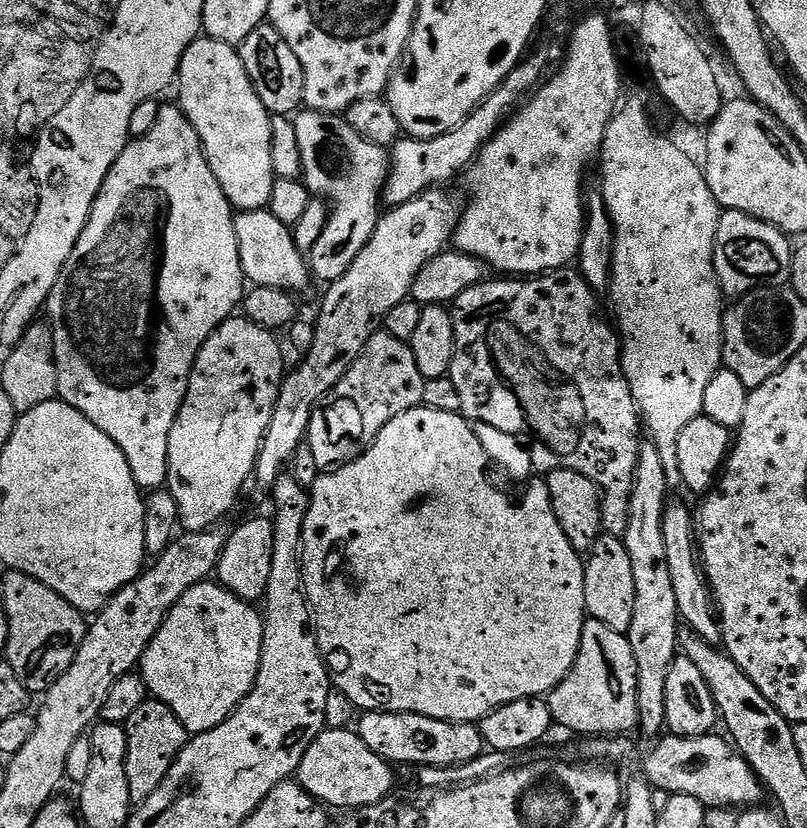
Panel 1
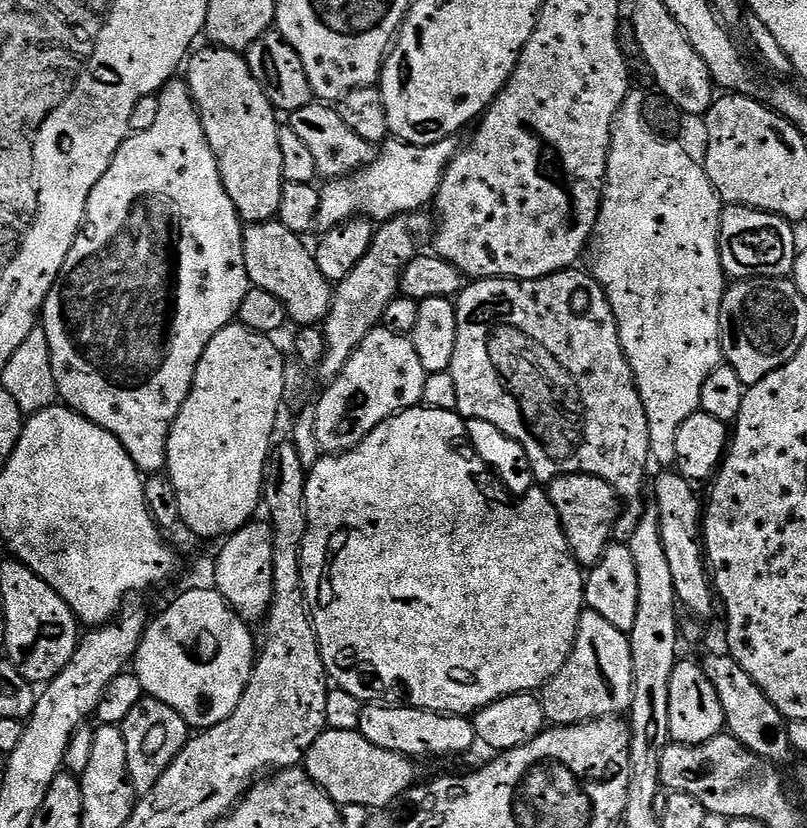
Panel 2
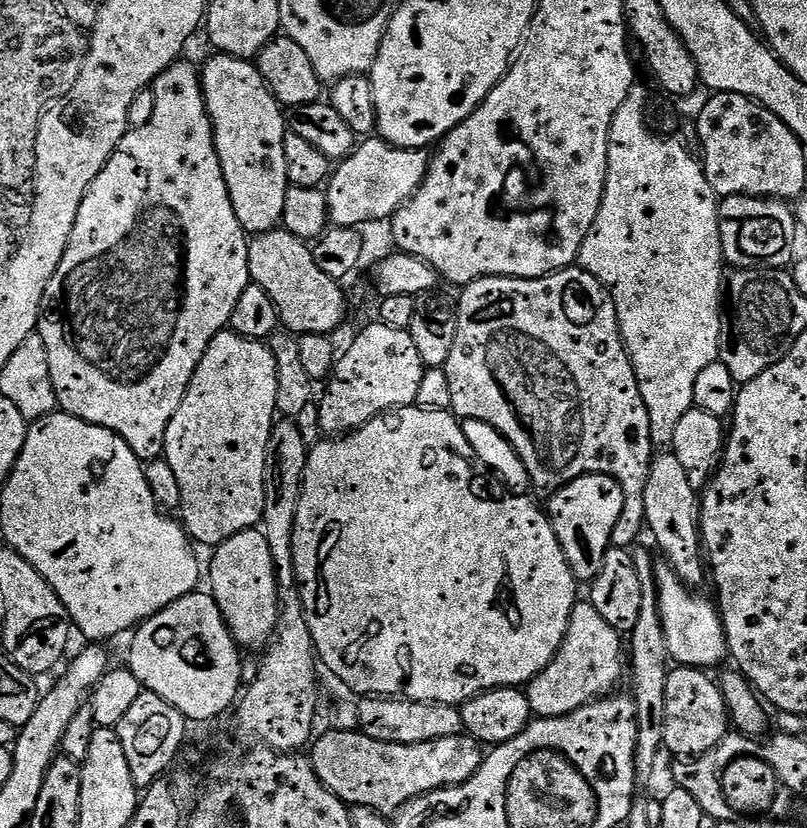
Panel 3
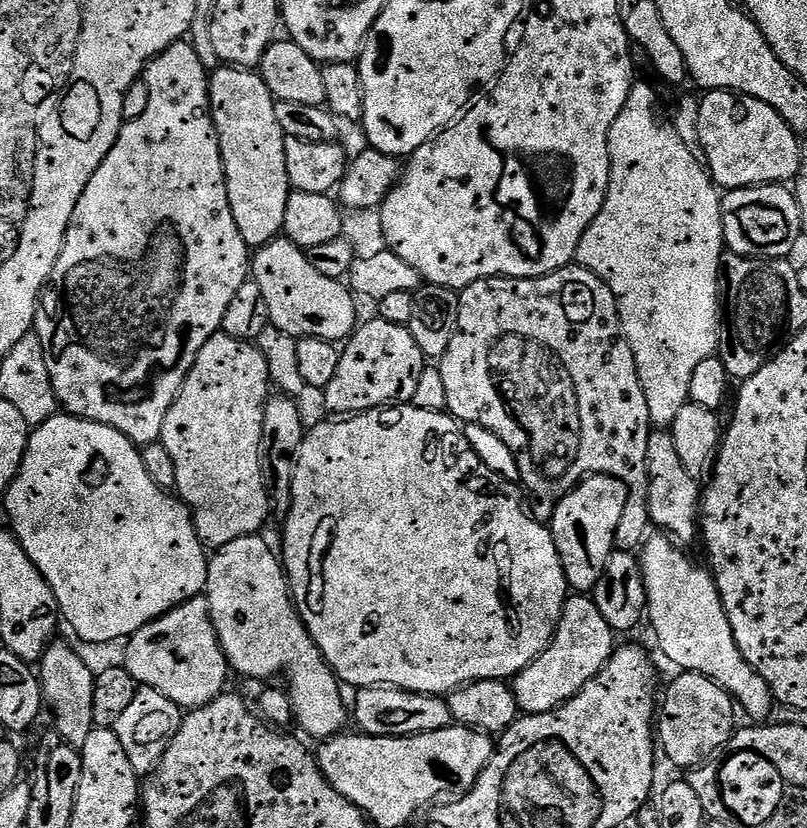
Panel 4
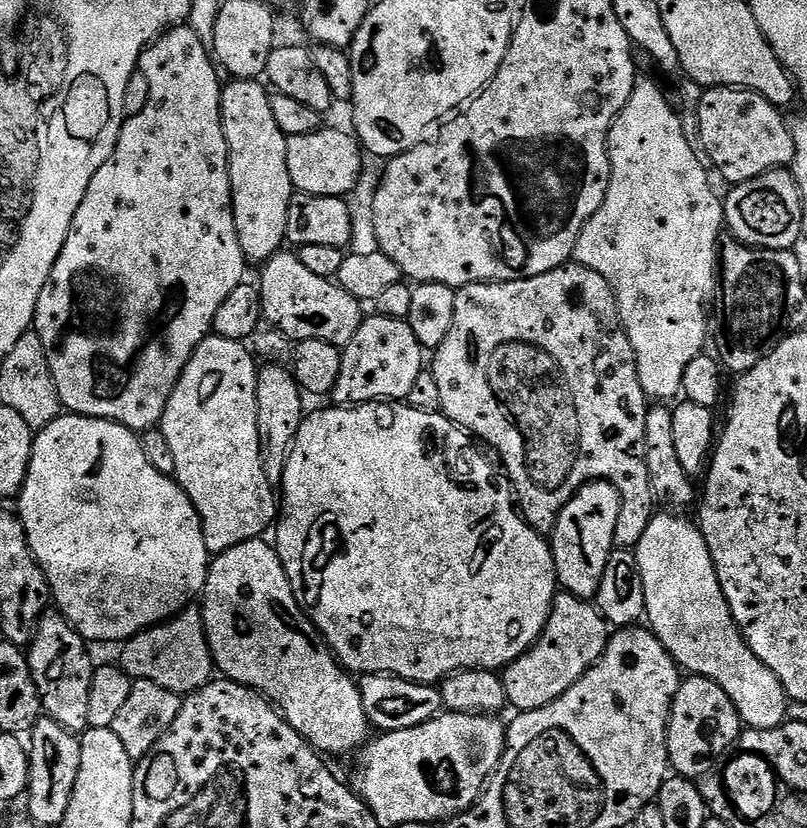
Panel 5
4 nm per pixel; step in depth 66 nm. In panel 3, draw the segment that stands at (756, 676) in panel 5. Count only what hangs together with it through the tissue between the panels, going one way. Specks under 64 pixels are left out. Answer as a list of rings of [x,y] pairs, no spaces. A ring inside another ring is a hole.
[[[660,562],[655,565],[656,569],[656,590],[660,615],[664,617],[664,629],[668,639],[668,655],[677,665],[685,668],[699,668],[701,670],[712,670],[715,664],[720,664],[729,655],[728,639],[724,633],[724,621],[721,617],[719,607],[712,604],[704,596],[699,596],[699,591],[693,590],[684,581],[678,578],[678,574],[667,562]]]

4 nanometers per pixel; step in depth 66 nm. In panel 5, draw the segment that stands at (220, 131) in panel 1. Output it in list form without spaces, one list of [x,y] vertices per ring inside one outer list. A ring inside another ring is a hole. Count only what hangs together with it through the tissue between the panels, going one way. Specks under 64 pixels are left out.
[[[232,80],[223,85],[220,93],[234,226],[238,230],[238,242],[245,261],[255,266],[263,266],[275,252],[285,247],[288,238],[286,217],[290,214],[294,195],[290,170],[286,166],[288,137],[274,119],[271,101],[269,89],[260,80]]]

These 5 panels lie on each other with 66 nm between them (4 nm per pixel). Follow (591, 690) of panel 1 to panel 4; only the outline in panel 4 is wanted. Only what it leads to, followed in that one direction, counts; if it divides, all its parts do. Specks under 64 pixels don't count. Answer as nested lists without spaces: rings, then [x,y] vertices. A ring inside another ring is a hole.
[[[588,594],[569,595],[554,638],[546,650],[542,650],[542,654],[538,654],[538,658],[534,658],[534,662],[511,681],[517,709],[526,716],[546,714],[574,698],[584,689],[586,682],[593,680],[608,665],[614,651],[612,639],[612,627],[606,618],[602,618],[602,610],[598,610],[595,599]]]

